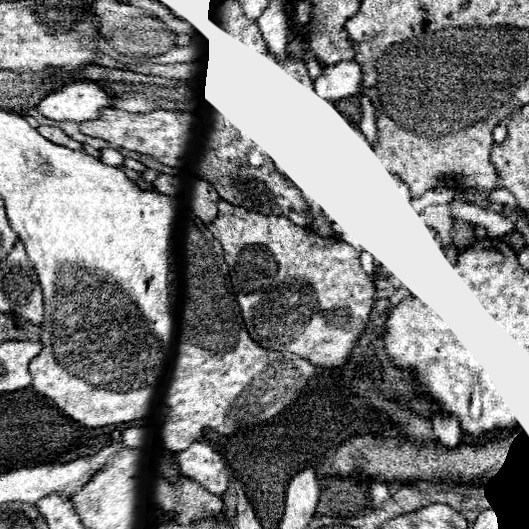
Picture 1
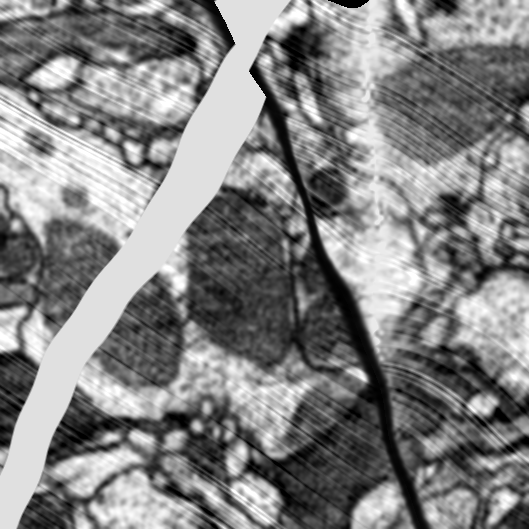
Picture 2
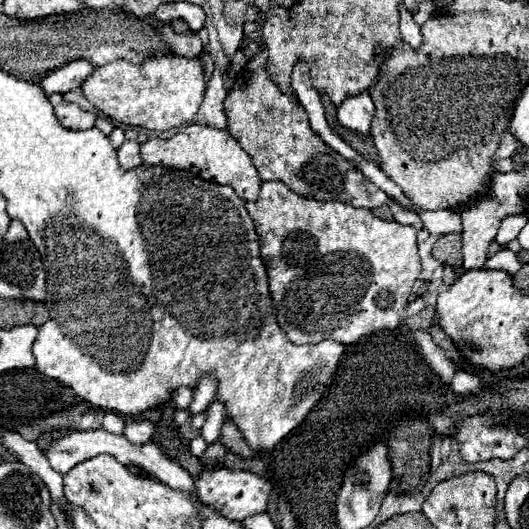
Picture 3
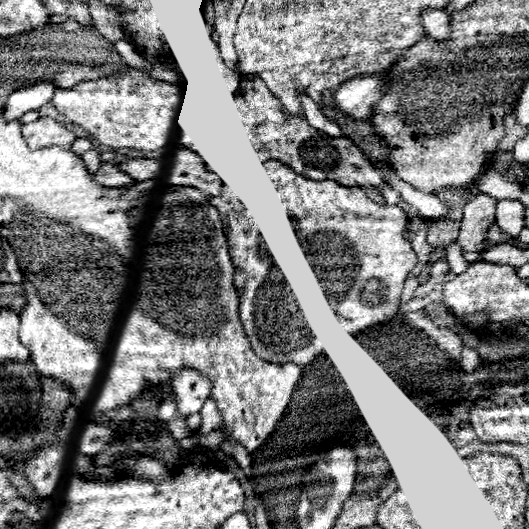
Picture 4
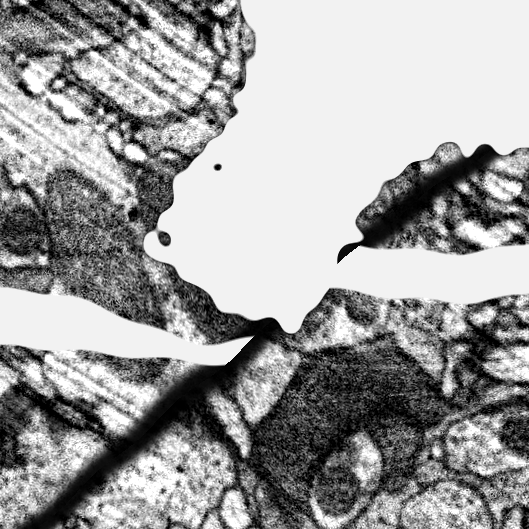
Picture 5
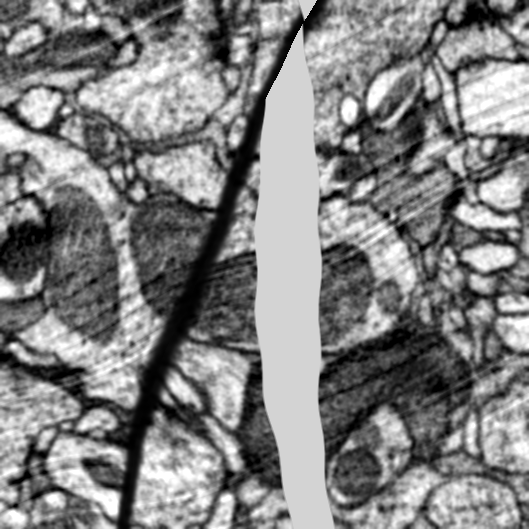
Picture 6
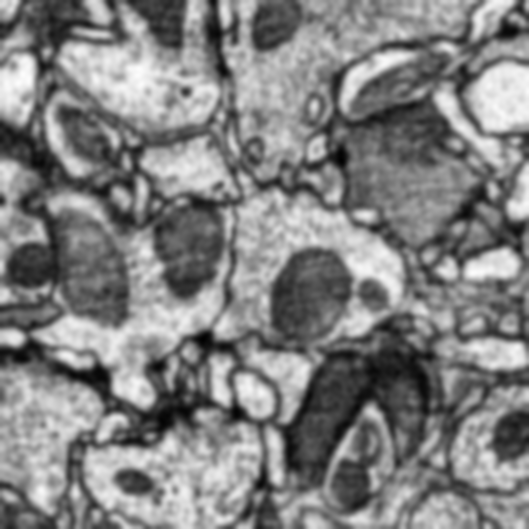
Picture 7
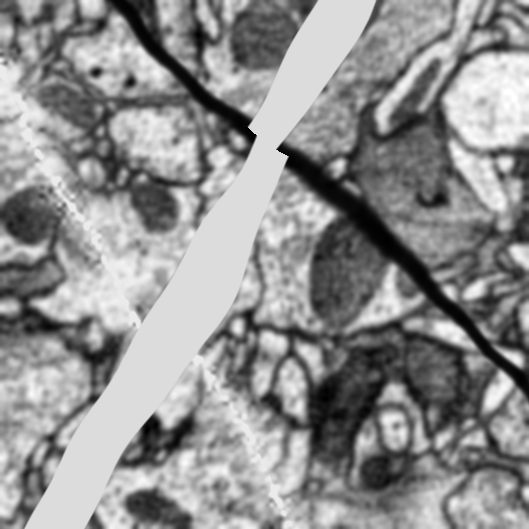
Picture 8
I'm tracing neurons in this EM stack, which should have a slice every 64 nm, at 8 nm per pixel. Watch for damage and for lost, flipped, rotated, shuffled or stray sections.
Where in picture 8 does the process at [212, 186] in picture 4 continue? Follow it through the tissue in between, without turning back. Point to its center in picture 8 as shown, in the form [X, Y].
[159, 140]

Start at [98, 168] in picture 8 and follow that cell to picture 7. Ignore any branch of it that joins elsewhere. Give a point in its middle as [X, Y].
[121, 194]

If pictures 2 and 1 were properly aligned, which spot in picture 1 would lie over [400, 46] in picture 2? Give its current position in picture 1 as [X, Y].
[407, 16]

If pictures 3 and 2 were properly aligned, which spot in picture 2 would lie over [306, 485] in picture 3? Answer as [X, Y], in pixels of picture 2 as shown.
[314, 501]

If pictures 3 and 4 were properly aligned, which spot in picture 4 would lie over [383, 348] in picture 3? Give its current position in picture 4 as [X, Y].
[374, 348]

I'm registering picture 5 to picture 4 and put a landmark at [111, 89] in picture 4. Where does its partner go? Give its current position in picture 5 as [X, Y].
[129, 55]

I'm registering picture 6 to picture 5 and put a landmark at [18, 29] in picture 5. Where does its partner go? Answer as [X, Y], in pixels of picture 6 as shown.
[21, 67]

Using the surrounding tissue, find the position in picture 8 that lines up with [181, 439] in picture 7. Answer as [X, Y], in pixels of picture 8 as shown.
[202, 451]

